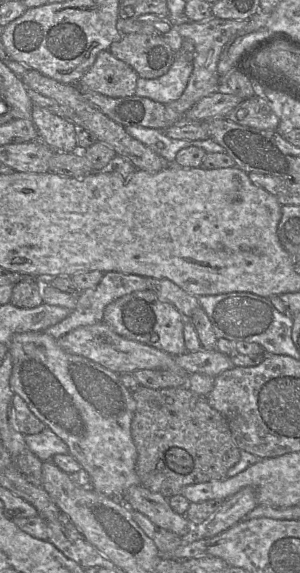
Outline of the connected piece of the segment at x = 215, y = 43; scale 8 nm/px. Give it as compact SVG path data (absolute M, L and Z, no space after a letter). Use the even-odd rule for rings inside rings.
M211 17L206 21L187 22L176 26L183 39L189 39L194 43L195 56L192 62L192 73L182 96L176 101L165 104L167 118L171 123L178 123L177 121L185 118L186 112L199 100L221 90L221 78L218 74L217 66L222 49L229 39L244 28L247 23L248 19L235 20Z

